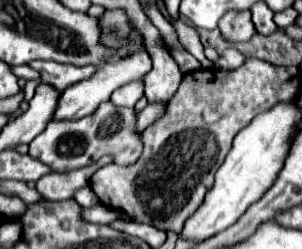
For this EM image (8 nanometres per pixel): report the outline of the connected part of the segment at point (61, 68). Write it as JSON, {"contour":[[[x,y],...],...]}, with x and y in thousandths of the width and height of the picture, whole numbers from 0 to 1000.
{"contour":[[[113,241],[93,265],[106,265],[113,281],[132,289],[139,329],[185,345],[199,369],[219,361],[225,345],[291,313],[318,281],[311,265],[245,265],[245,257],[179,249],[179,241]]]}

